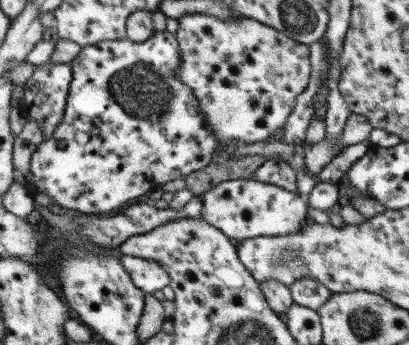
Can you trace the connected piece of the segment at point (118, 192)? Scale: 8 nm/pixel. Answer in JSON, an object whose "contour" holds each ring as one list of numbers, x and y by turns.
{"contour":[[167,30,155,32,147,41,136,43,127,38,116,41,100,41,94,45,87,45,80,50,80,54,71,62,73,79,70,83,70,89,64,110,62,122,56,126,53,135,49,139,42,141,30,160,29,179,30,188,33,192,44,193,46,197,52,199,53,204,60,205,68,209,69,213,81,212,86,215,106,215,106,213,122,212,127,207,128,201,138,199,140,195,152,191,158,186,164,186,168,181,174,179,183,179,188,174,196,170,204,169,213,159,216,149,216,136,214,136,204,122,198,101,194,91,188,85,180,81,179,69,179,43,177,37]]}

